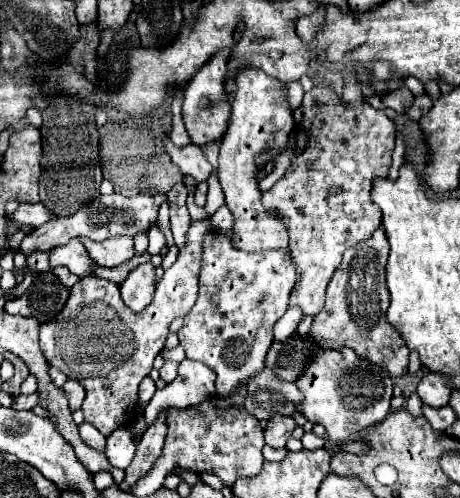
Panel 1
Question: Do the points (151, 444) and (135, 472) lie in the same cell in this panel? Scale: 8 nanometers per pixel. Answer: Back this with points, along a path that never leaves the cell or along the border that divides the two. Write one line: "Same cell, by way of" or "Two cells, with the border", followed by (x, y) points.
Same cell, by way of (142, 445)

